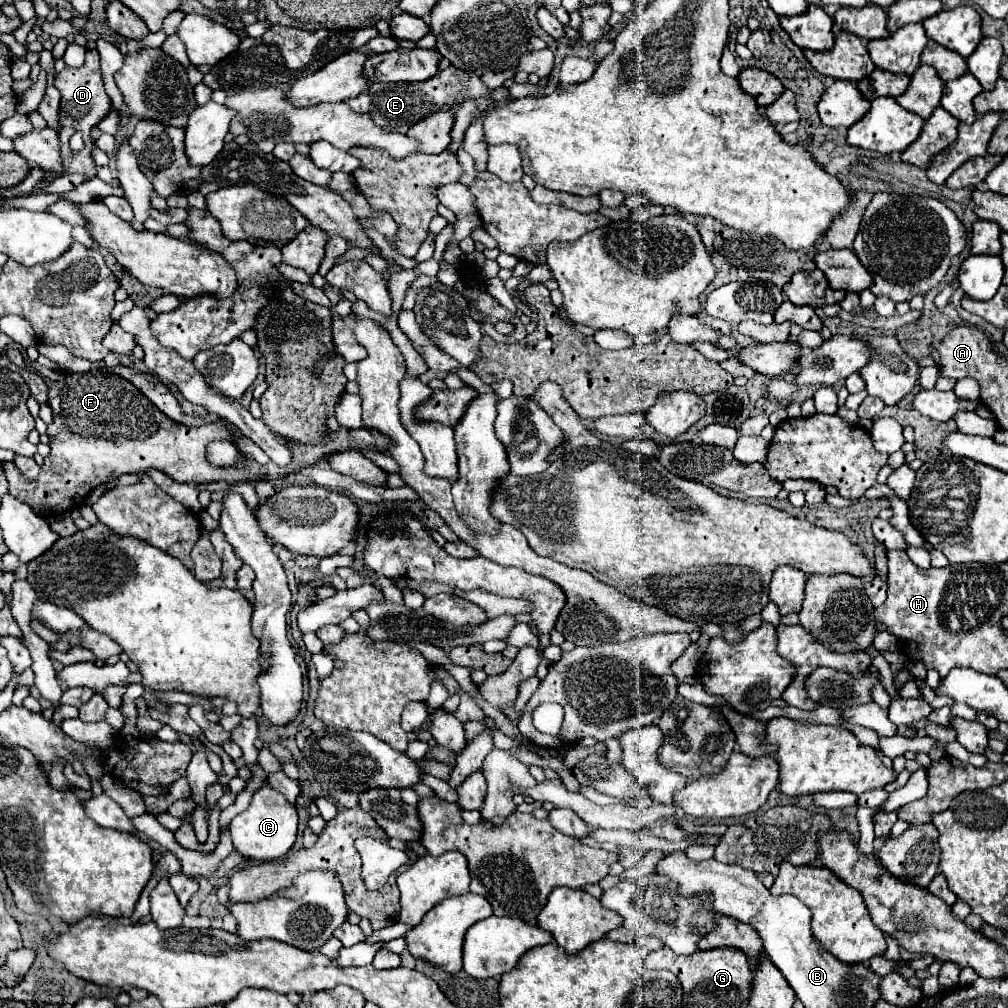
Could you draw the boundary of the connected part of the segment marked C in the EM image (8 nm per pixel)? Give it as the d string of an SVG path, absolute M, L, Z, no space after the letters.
M264 785L254 793L250 807L230 821L230 833L232 833L234 849L238 849L244 857L256 861L280 859L290 851L290 847L296 841L296 833L298 833L296 807L288 803L280 791L272 789L270 785Z

